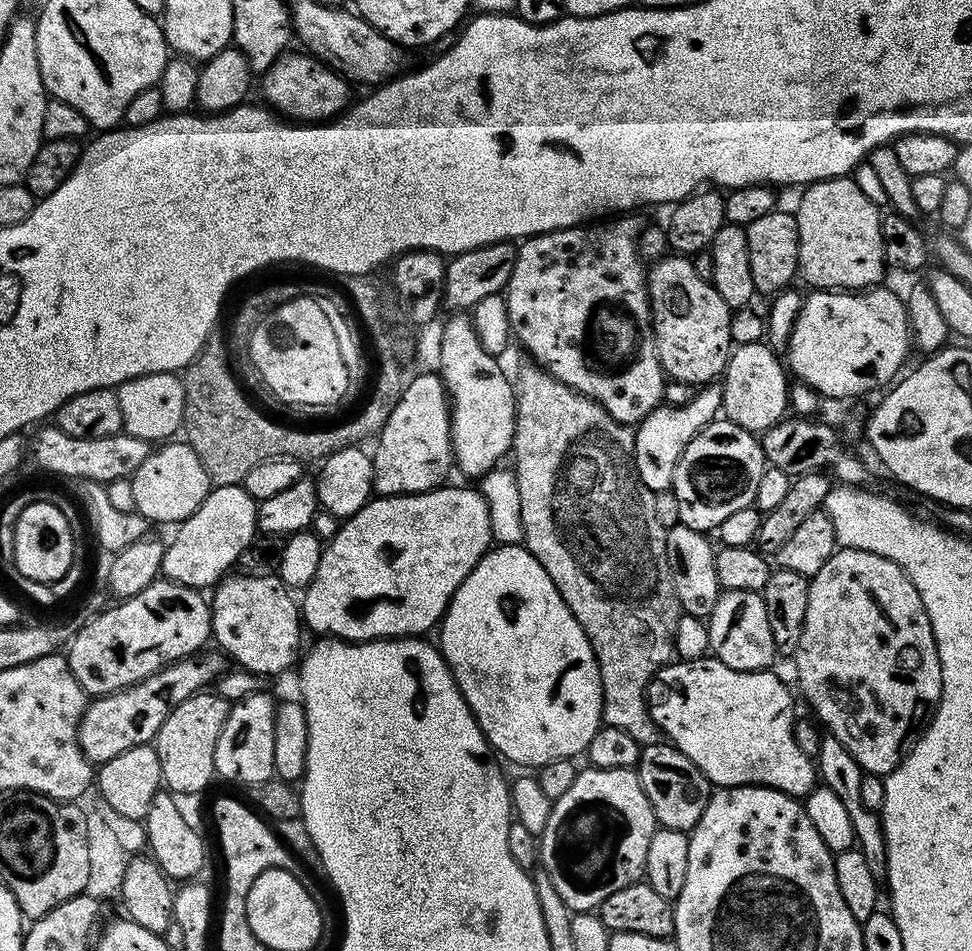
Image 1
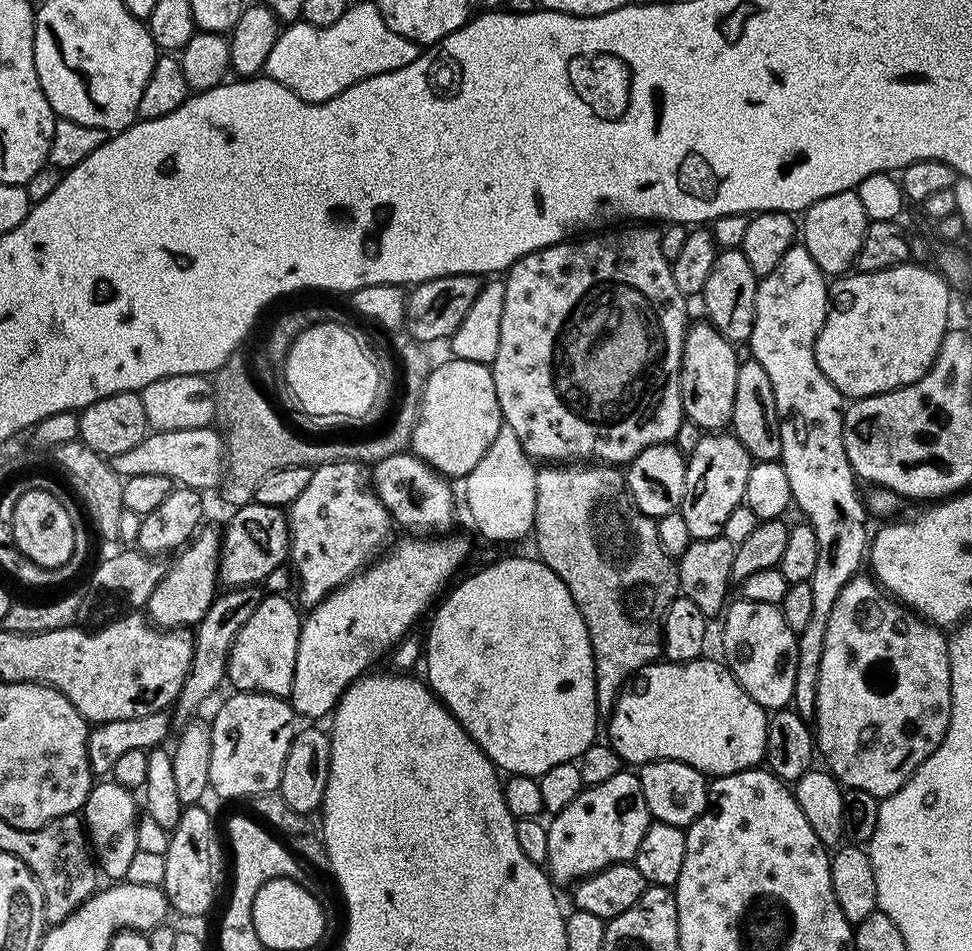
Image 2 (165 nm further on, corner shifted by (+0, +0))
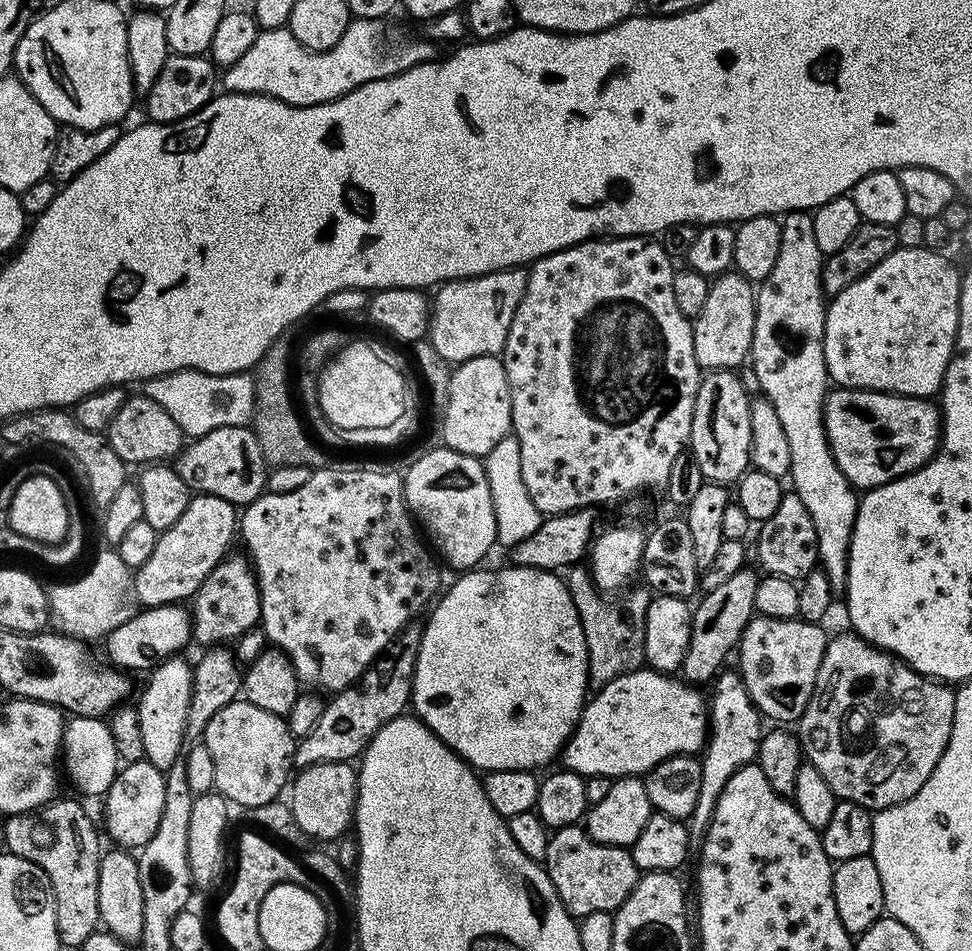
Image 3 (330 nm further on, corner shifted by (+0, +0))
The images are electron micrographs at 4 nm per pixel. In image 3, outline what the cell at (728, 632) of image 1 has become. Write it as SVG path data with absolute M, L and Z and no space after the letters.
M759 614L753 615L752 621L746 626L738 645L738 671L744 679L750 698L756 704L756 709L767 719L769 716L770 719L776 720L772 722L799 721L801 714L806 710L812 697L814 682L818 678L818 666L822 666L822 654L830 639L829 633L824 633L822 629L820 624L809 624L807 620L799 618L779 620Z

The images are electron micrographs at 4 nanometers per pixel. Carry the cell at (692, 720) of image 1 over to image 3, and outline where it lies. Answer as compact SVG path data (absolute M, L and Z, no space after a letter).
M647 666L614 678L585 703L576 730L564 746L563 767L585 778L643 777L666 758L699 753L710 731L709 705L700 692L699 687L675 675L654 672Z

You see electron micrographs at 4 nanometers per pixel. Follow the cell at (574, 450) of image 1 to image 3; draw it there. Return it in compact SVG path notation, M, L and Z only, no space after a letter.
M584 566L567 569L566 583L570 598L574 598L574 606L578 610L582 630L586 634L589 689L605 688L610 682L614 682L614 678L622 678L622 674L630 674L638 668L645 667L644 627L650 599L649 589L644 586L633 587L627 595L620 598L625 600L611 604L608 601L611 599L605 598L600 589L593 584L592 573Z

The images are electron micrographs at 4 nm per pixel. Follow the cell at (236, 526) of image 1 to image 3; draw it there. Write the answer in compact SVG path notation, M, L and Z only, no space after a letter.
M175 603L137 611L126 623L109 633L102 645L108 655L109 665L135 674L139 668L151 669L162 660L183 653L180 651L187 646L188 640L190 644L192 639L192 617L189 609Z

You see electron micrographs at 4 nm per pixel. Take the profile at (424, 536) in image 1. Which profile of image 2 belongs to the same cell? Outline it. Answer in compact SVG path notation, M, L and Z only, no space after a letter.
M452 535L440 539L405 536L381 560L336 588L305 615L300 626L294 686L288 697L299 717L325 719L345 689L411 633L410 628L443 593L442 588L470 552L464 537Z

